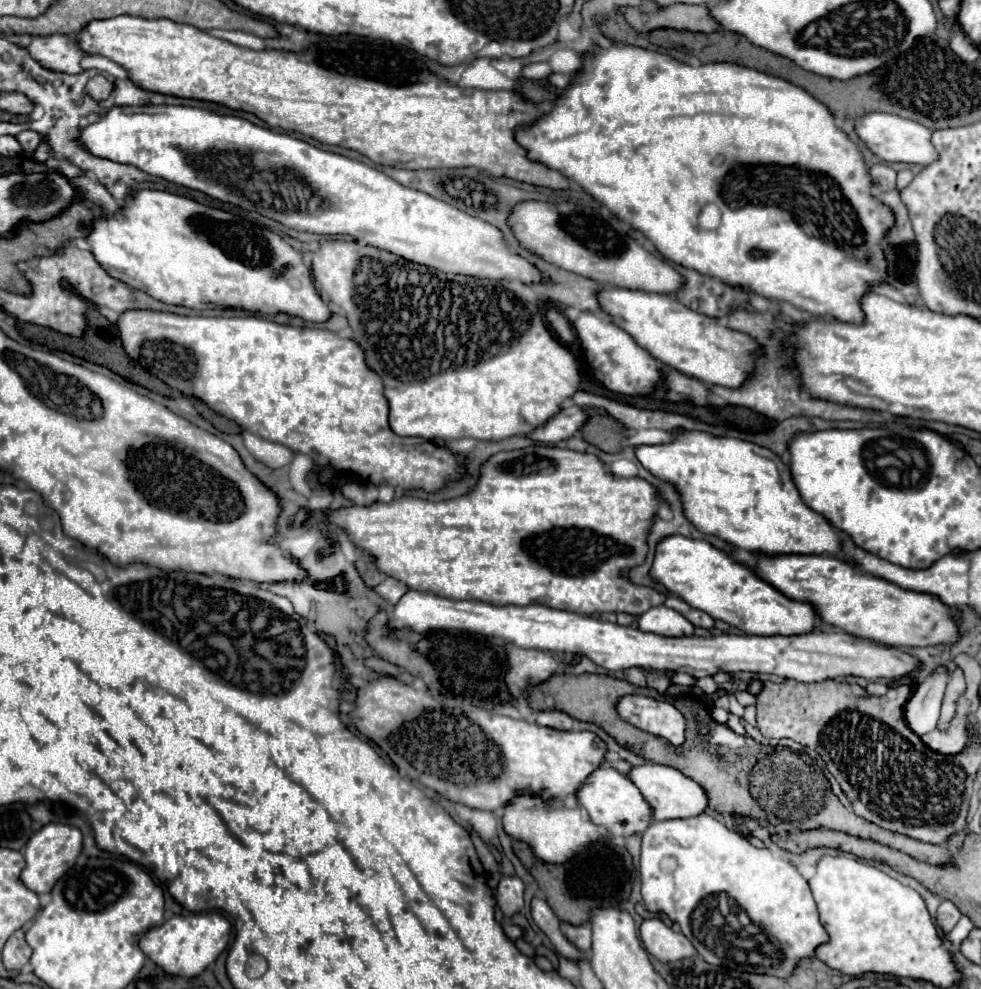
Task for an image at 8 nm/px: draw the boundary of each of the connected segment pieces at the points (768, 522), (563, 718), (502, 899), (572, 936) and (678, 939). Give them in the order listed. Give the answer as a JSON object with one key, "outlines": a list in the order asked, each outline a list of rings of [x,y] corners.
{"outlines":[[[[682,431],[676,435],[676,441],[670,443],[670,445],[642,445],[636,449],[636,457],[638,461],[656,477],[664,479],[664,481],[670,481],[682,495],[682,501],[684,501],[684,513],[688,517],[688,521],[702,533],[710,533],[710,535],[716,535],[728,543],[732,543],[734,547],[740,547],[740,549],[746,549],[750,553],[756,553],[756,555],[822,555],[822,553],[828,553],[828,555],[840,555],[842,553],[842,539],[838,535],[838,531],[822,517],[818,515],[816,511],[812,511],[802,499],[800,499],[800,493],[794,485],[794,479],[792,479],[792,473],[790,469],[782,463],[782,459],[772,453],[770,449],[766,447],[760,447],[760,445],[754,445],[754,443],[748,443],[748,441],[742,441],[742,439],[732,439],[732,437],[714,437],[710,433],[702,433],[702,431]]],[[[540,711],[536,715],[536,723],[542,727],[558,729],[558,731],[570,731],[574,727],[574,719],[560,711]]],[[[510,875],[510,877],[502,877],[496,889],[496,901],[498,907],[502,909],[502,913],[506,917],[512,917],[514,913],[518,913],[524,905],[524,883],[520,877]]],[[[562,923],[560,929],[564,931],[564,935],[580,949],[580,951],[590,951],[590,937],[592,937],[592,925],[590,923],[582,923],[582,925],[570,925],[570,923]]],[[[658,917],[642,921],[640,939],[646,951],[660,963],[674,963],[696,955],[692,943],[682,933],[674,933],[670,927],[666,927]]]]}

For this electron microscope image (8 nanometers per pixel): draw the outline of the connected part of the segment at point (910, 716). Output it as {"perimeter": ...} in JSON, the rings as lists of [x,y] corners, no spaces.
{"perimeter":[[[936,669],[930,677],[916,685],[914,693],[904,705],[904,719],[916,735],[924,735],[936,729],[944,687],[948,675],[944,669]]]}

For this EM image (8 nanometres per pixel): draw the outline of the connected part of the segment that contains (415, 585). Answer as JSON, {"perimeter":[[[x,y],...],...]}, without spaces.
{"perimeter":[[[532,445],[526,449],[518,451],[504,451],[496,453],[490,457],[490,461],[482,467],[482,477],[476,485],[474,491],[470,491],[464,497],[442,501],[442,503],[432,503],[432,501],[422,501],[416,497],[404,495],[402,499],[394,499],[390,505],[384,503],[374,503],[370,507],[348,507],[348,509],[338,509],[332,513],[332,519],[340,529],[348,533],[348,539],[358,545],[360,549],[372,553],[376,557],[376,565],[382,573],[406,583],[410,589],[416,591],[428,591],[434,595],[444,595],[448,599],[480,599],[482,603],[512,603],[518,607],[540,603],[552,609],[566,609],[566,611],[576,611],[582,615],[594,615],[594,613],[632,613],[632,615],[642,615],[646,609],[646,601],[650,605],[662,605],[664,595],[652,587],[646,585],[636,585],[632,583],[622,571],[638,567],[644,563],[648,555],[648,535],[652,531],[652,523],[664,505],[664,499],[660,499],[658,489],[648,483],[646,479],[640,477],[614,477],[606,465],[592,453],[580,453],[572,449],[558,449],[558,447],[548,447],[548,445]]]}

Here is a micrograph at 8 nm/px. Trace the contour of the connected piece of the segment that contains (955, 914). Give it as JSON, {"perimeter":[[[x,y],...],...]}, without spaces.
{"perimeter":[[[942,901],[938,907],[938,913],[936,913],[936,923],[944,933],[948,933],[958,923],[960,917],[962,917],[962,913],[958,911],[958,907],[952,901]]]}

